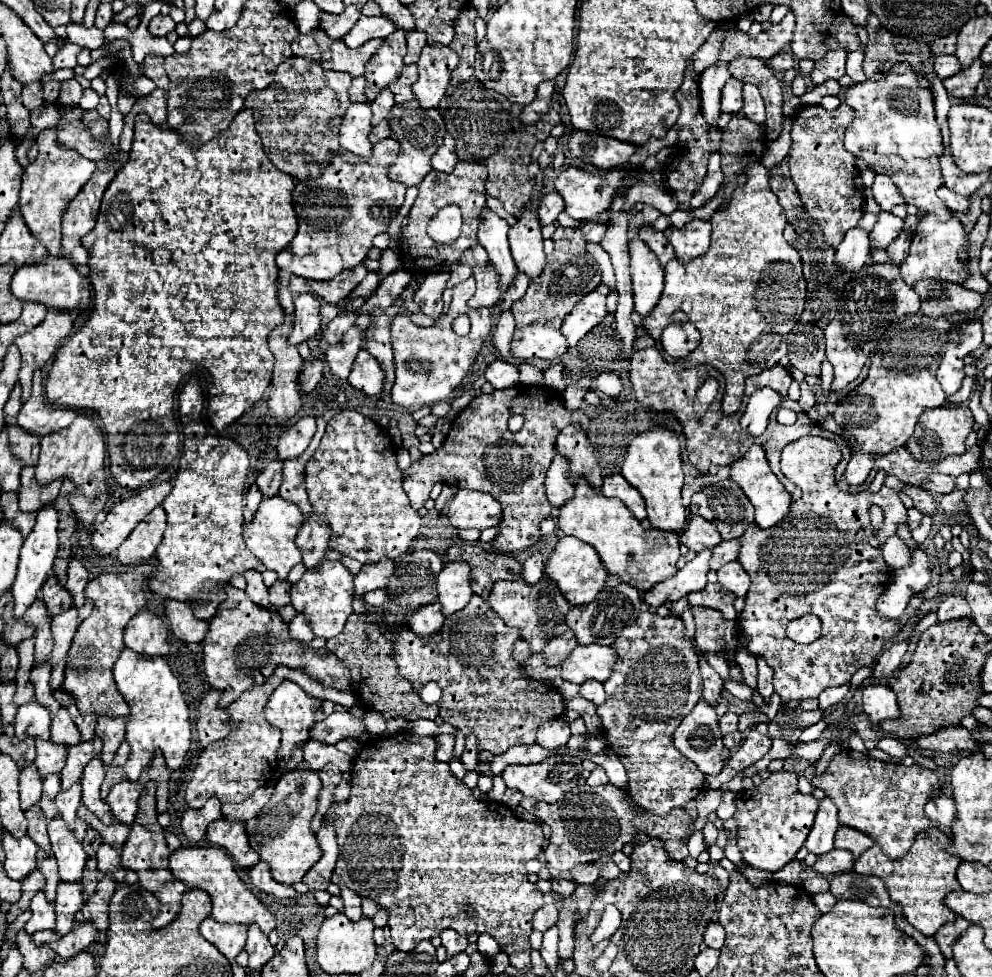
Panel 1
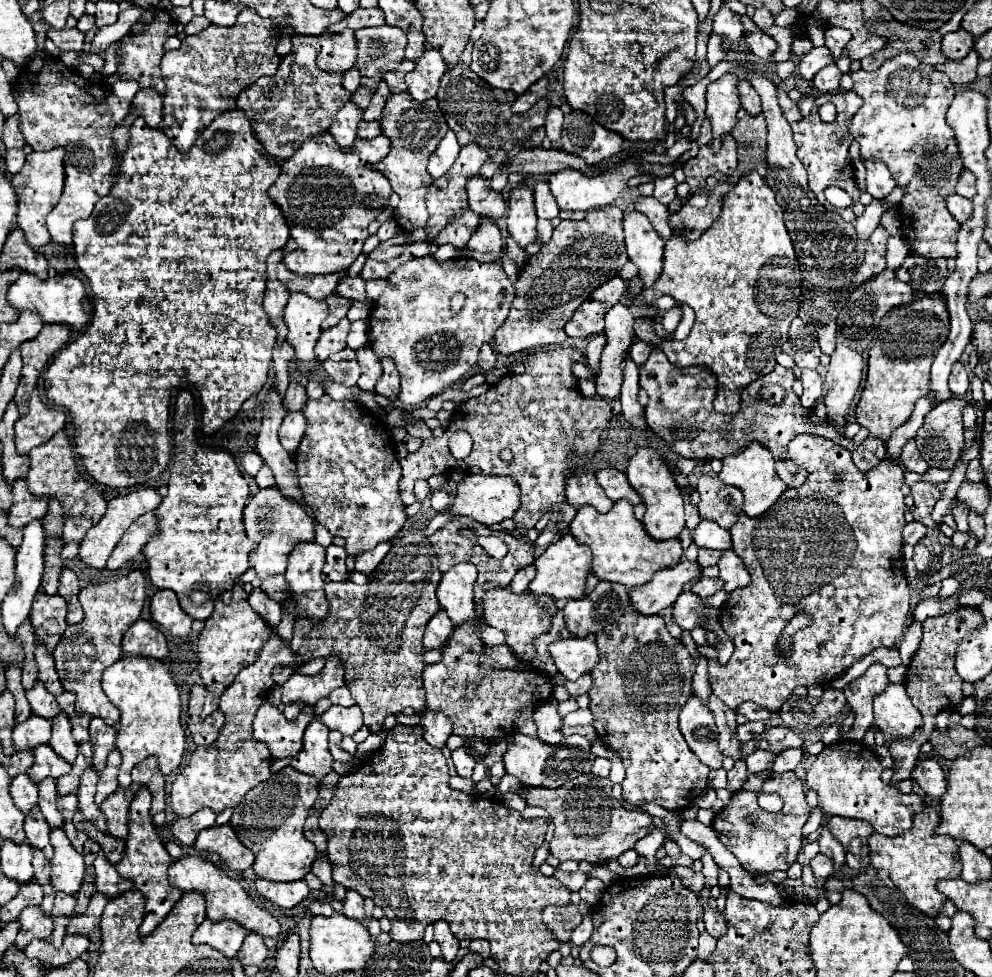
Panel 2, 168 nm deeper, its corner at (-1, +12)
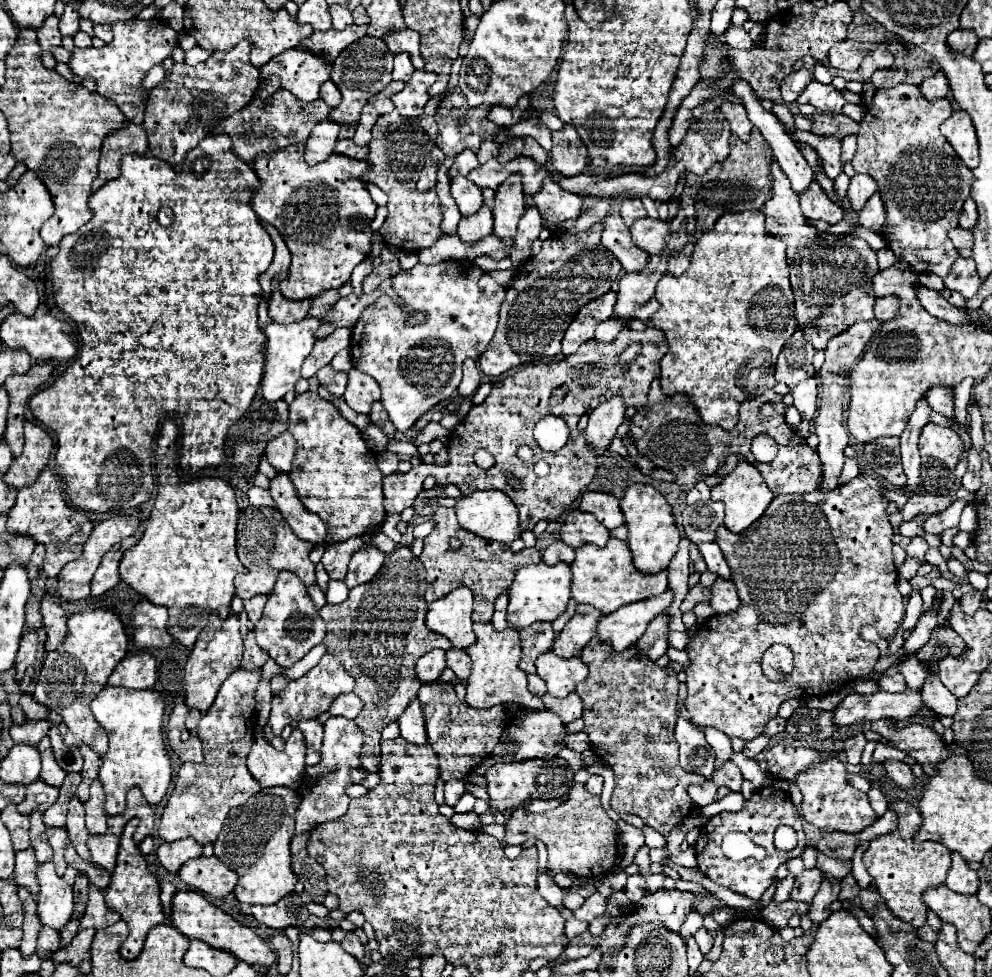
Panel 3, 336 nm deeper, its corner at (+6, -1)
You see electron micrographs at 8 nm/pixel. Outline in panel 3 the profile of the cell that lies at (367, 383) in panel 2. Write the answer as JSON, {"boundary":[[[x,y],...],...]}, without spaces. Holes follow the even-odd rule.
{"boundary":[[[352,368],[348,372],[348,386],[344,392],[344,400],[352,410],[368,414],[372,404],[380,400],[380,386],[376,384],[376,380],[372,380],[372,376]]]}

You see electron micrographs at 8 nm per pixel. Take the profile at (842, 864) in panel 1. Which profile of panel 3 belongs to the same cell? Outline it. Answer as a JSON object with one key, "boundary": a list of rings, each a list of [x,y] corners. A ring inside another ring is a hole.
{"boundary":[[[818,868],[804,870],[800,876],[796,876],[796,884],[794,884],[794,890],[792,890],[790,898],[810,904],[814,894],[818,892],[820,884],[822,884],[822,872]]]}

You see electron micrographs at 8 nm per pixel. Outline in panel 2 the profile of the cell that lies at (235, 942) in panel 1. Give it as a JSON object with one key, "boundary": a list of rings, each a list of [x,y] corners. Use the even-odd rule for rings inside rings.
{"boundary":[[[205,919],[197,931],[193,933],[193,943],[195,945],[211,945],[217,951],[221,951],[225,957],[235,957],[237,951],[243,945],[247,931],[243,927],[239,927],[235,921],[219,921],[213,923],[209,919]]]}

